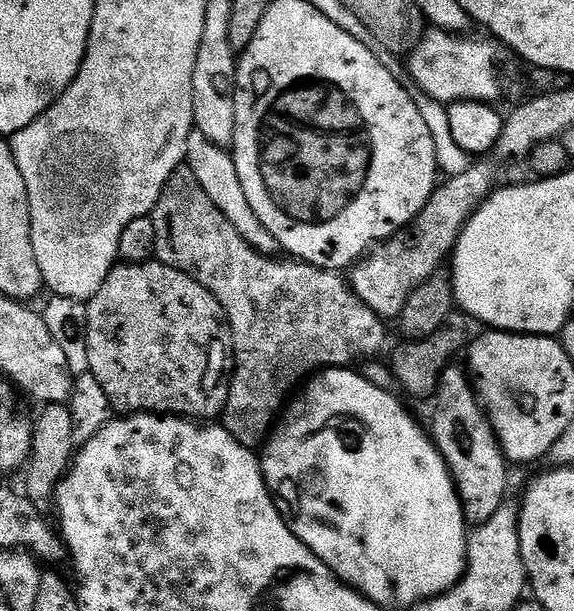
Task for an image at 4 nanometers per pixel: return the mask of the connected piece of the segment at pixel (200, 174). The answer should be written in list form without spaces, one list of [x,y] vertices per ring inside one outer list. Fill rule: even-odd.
[[[194,131],[190,135],[190,143],[186,145],[186,155],[190,171],[194,171],[198,183],[202,183],[206,195],[210,195],[210,199],[214,202],[214,207],[218,207],[218,211],[222,211],[222,215],[230,219],[234,231],[238,231],[238,235],[242,235],[242,239],[246,239],[246,243],[250,243],[250,247],[254,247],[260,253],[275,254],[278,246],[274,235],[270,235],[270,231],[262,227],[254,207],[250,207],[249,201],[246,200],[246,190],[238,180],[238,167],[234,167],[231,152],[223,145],[212,143],[206,135]]]

